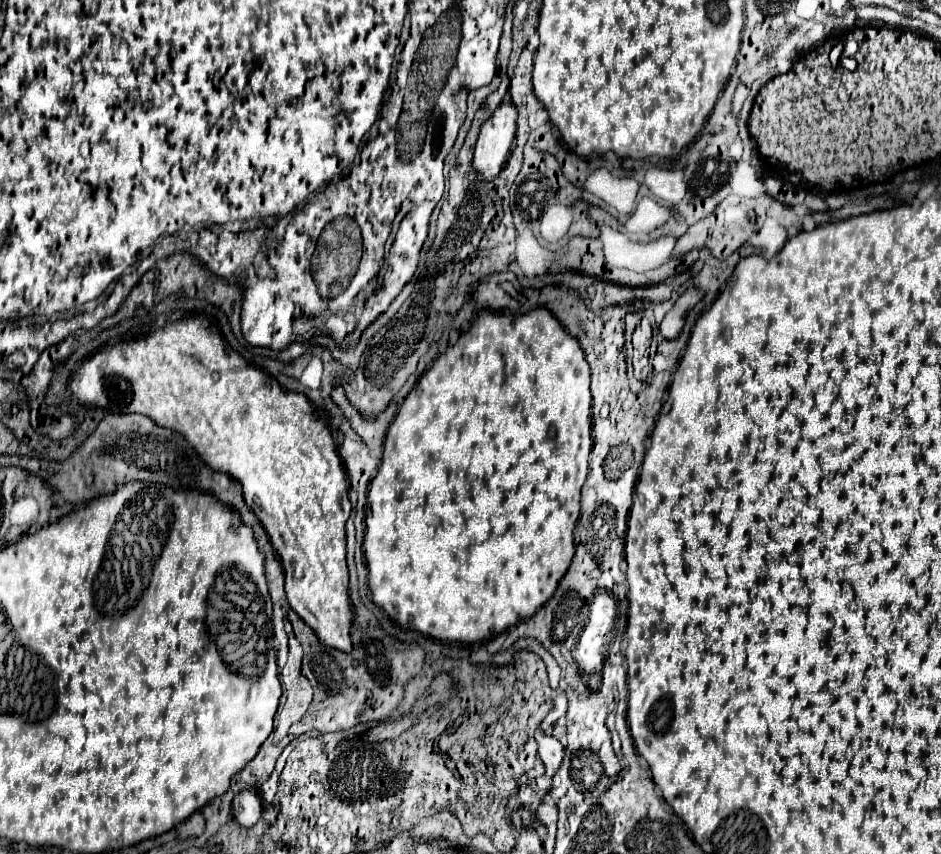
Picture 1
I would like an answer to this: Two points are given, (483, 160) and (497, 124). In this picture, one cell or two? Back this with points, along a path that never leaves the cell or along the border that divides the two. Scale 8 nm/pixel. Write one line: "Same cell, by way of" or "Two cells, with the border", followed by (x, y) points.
Same cell, by way of (487, 156)

